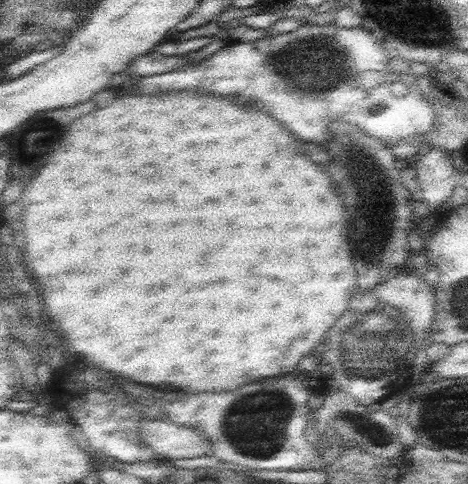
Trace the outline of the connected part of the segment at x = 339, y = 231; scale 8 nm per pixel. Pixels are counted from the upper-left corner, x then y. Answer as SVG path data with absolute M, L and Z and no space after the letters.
M194 87L182 88L181 93L161 93L161 95L124 95L118 96L115 103L111 103L109 107L103 109L97 108L97 111L91 111L89 115L83 115L81 119L77 119L69 131L65 133L63 141L59 143L61 147L51 153L51 157L47 159L47 163L41 167L37 179L31 179L31 187L27 187L25 191L25 201L23 203L23 211L21 211L21 219L23 219L23 227L25 227L25 235L27 235L27 249L25 249L25 263L27 267L31 267L33 277L37 279L39 287L43 289L43 297L47 303L47 311L51 313L51 317L55 321L59 321L59 327L63 331L63 335L67 337L69 349L73 349L76 358L89 359L86 363L99 366L106 372L111 371L112 375L119 375L123 379L131 379L135 383L145 383L145 385L156 389L175 389L175 391L183 391L183 393L219 393L219 391L233 391L237 387L243 387L247 383L265 379L265 377L283 377L287 373L291 373L299 362L315 349L322 347L329 330L335 325L335 322L344 314L348 308L353 292L358 289L358 274L355 261L353 261L353 251L349 247L349 229L347 229L347 211L343 205L343 199L339 195L339 187L333 183L333 179L329 175L326 166L313 163L313 159L304 151L300 137L297 137L285 124L277 121L272 115L259 111L253 105L244 105L243 103L229 103L225 101L228 97L222 95L209 95L206 93L195 93Z

